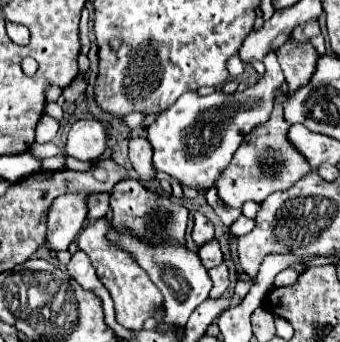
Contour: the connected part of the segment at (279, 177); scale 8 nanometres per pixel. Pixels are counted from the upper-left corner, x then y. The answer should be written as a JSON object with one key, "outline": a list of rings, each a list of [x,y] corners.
{"outline":[[[279,93],[275,97],[273,113],[265,125],[257,125],[249,135],[245,135],[245,141],[235,151],[229,165],[221,171],[217,179],[217,191],[223,203],[229,207],[243,207],[247,201],[263,203],[271,193],[275,191],[287,191],[291,185],[295,185],[301,177],[311,173],[309,161],[293,147],[293,143],[287,137],[287,131],[291,127],[289,121],[283,117],[283,103],[289,93]]]}

